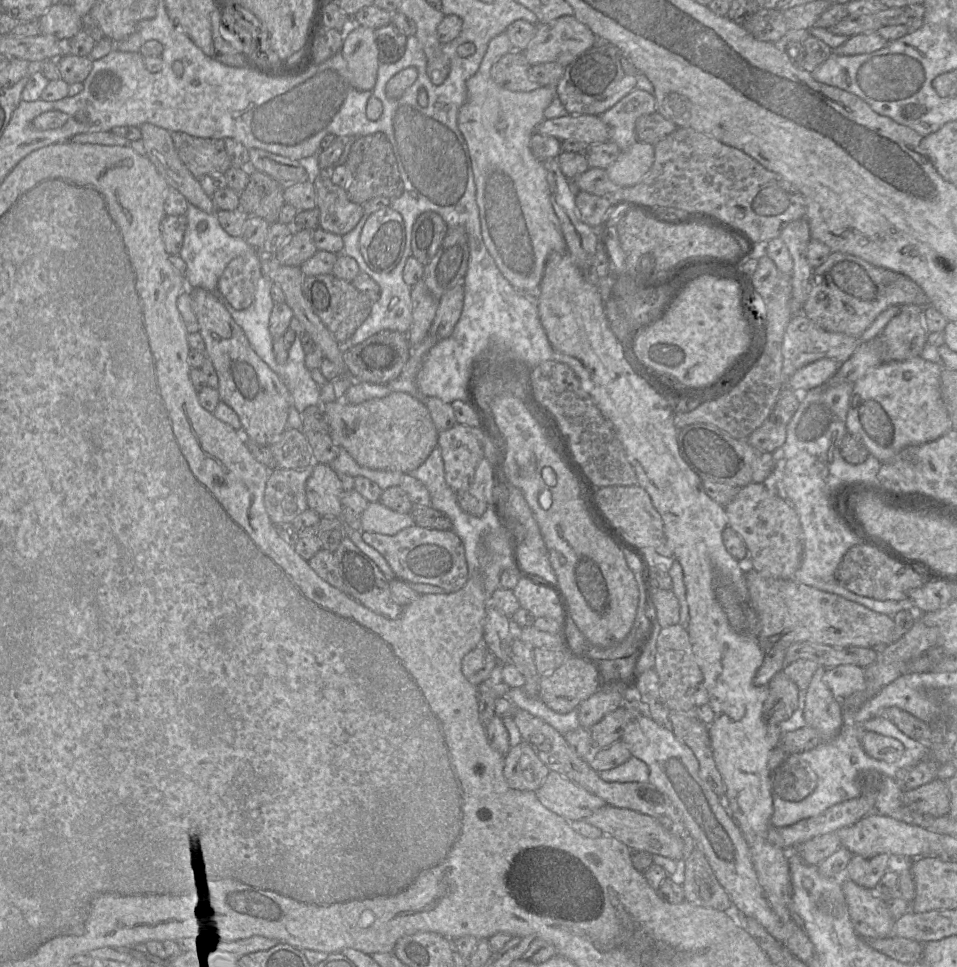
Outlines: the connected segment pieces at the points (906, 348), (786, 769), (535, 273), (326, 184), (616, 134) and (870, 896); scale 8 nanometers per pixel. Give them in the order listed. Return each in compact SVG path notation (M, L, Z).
M914 305L900 306L900 312L888 322L882 332L886 344L886 361L904 361L921 356L928 335L923 321L924 308Z
M794 755L786 760L772 774L772 792L787 801L799 802L809 796L817 786L817 775L809 764Z
M505 32L490 40L479 69L466 82L467 97L458 111L457 124L469 150L484 244L510 284L536 302L549 256L567 253L560 222L551 204L543 162L530 149L530 138L544 120L544 111L556 97L556 90L555 86L540 86L530 92L515 92L499 86L492 78L491 67L511 50L513 47Z
M310 167L310 179L316 191L319 228L341 236L350 232L364 214L362 205L350 201L346 190L332 182L331 169Z
M634 89L613 107L600 115L609 132L609 140L625 151L638 139L635 122L643 116L656 112L656 100L653 94Z
M849 879L842 884L849 914L856 933L863 939L881 939L892 936L895 920L891 917L887 902L876 889L867 889Z

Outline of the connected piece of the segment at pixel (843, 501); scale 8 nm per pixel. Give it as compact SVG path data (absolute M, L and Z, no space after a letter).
M825 382L820 386L801 393L799 407L786 425L786 441L779 449L778 454L781 459L779 494L796 511L802 528L803 540L801 564L792 580L823 592L841 596L847 600L861 604L874 612L895 616L900 611L910 608L908 597L901 601L879 601L859 596L840 586L834 578L838 565L851 547L862 543L870 545L861 535L857 523L848 511L848 501L851 495L861 488L882 487L877 479L877 474L882 463L875 456L869 454L863 463L854 465L848 463L840 452L841 440L847 433L846 417L853 386L854 383L852 382L843 382L838 385L829 385L828 382Z

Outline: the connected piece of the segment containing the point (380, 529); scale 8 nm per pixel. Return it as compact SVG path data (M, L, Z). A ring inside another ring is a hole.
M378 501L368 503L361 519L362 531L384 535L395 535L414 524L411 514L396 512Z

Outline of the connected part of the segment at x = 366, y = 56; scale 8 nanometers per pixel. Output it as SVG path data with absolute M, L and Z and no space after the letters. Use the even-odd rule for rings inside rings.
M356 26L344 35L341 53L347 63L351 84L360 91L371 90L380 65L374 29Z

